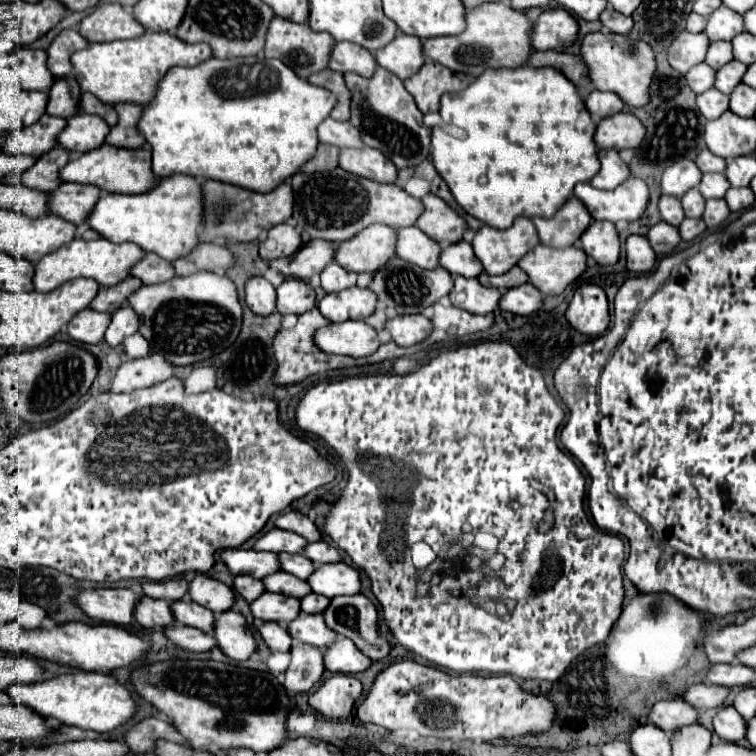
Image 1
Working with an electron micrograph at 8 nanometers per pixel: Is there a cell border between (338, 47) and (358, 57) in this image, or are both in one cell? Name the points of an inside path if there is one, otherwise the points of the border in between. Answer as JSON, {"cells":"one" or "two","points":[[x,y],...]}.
{"cells":"one","points":[[348,54]]}

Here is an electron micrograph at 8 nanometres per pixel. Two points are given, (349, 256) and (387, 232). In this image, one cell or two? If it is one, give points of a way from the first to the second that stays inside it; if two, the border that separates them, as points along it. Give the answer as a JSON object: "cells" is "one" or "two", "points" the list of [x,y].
{"cells":"one","points":[[365,245]]}

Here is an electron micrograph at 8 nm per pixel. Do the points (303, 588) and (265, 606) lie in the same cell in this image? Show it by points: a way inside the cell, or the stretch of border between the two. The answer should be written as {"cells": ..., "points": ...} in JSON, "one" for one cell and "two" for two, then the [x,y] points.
{"cells":"two","points":[[266,591],[285,594],[285,596],[292,596],[293,598],[300,599]]}

